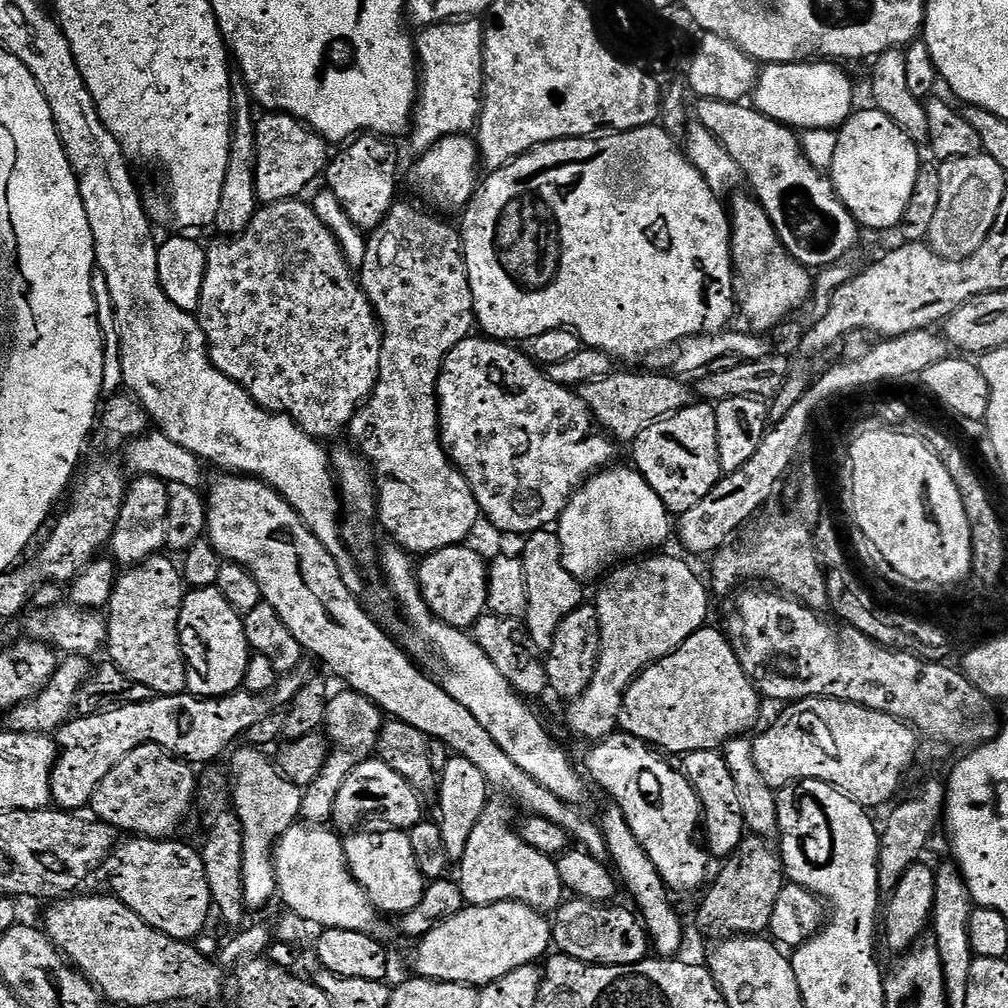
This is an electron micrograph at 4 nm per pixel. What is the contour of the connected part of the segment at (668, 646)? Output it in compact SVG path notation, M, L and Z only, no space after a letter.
M654 554L609 571L599 583L594 607L599 616L599 664L590 686L568 705L569 728L588 742L602 740L619 725L624 695L649 664L680 648L686 638L705 627L710 608L709 589L691 566L674 556Z

